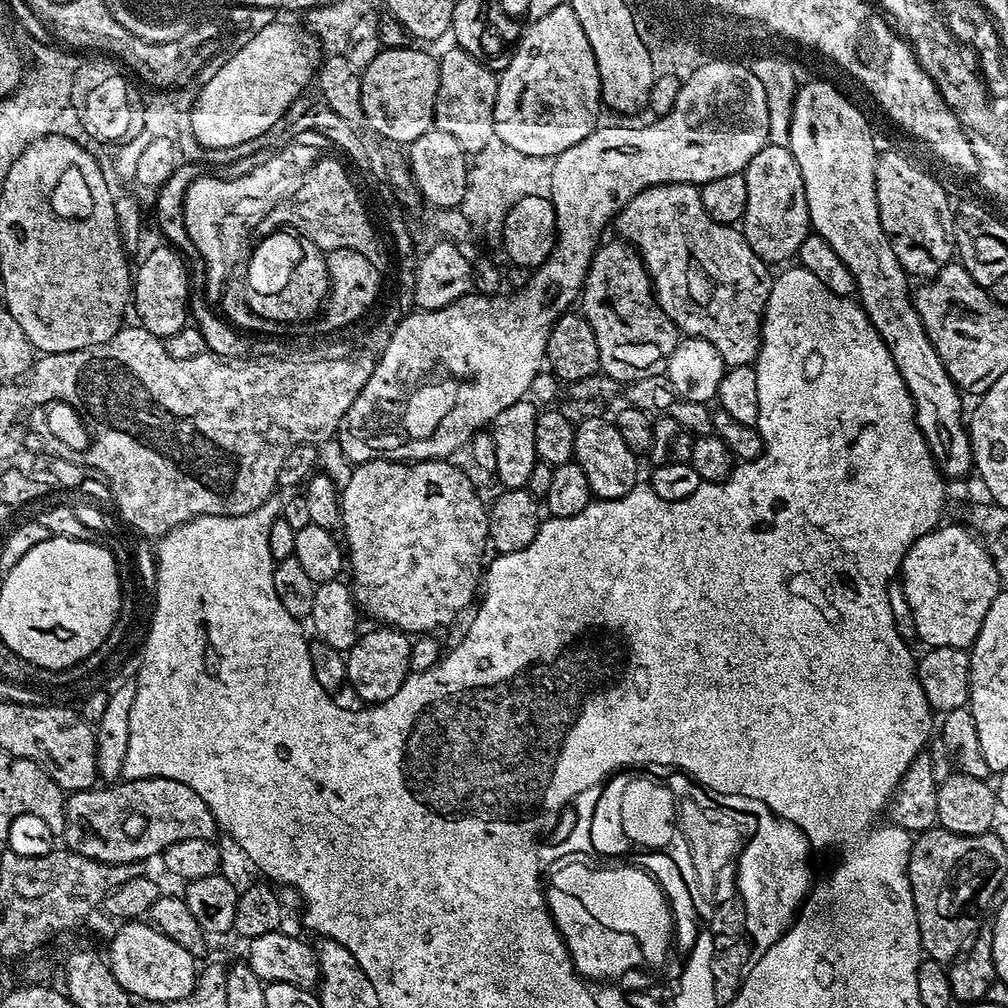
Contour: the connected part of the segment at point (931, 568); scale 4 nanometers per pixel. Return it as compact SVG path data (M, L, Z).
M963 523L946 524L933 528L912 543L900 563L898 579L904 584L919 642L928 648L950 646L968 650L975 642L978 630L982 630L982 618L986 618L986 610L990 610L990 602L994 602L994 598L1002 591L1002 585L984 541Z

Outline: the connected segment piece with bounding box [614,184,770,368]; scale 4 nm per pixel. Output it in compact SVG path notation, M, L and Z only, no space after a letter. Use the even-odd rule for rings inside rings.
M659 184L653 188L642 190L642 194L635 196L635 198L620 211L619 216L617 216L614 221L614 228L617 228L617 230L621 232L617 233L619 233L627 243L631 244L644 260L648 277L652 279L652 291L656 294L656 301L660 303L661 310L674 321L677 329L679 329L685 337L710 342L710 346L714 346L714 350L718 350L718 354L722 354L722 358L728 368L746 366L747 364L755 365L756 355L760 352L760 341L764 327L764 307L768 301L768 290L770 287L770 275L768 276L768 272L770 272L770 268L769 265L758 258L758 254L754 254L754 250L750 250L744 233L739 227L731 224L723 224L722 222L714 222L714 218L710 218L710 214L706 214L706 210L702 206L700 189L697 185Z

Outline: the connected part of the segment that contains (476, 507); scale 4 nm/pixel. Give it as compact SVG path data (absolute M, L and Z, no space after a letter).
M451 459L442 460L418 460L415 462L401 462L398 460L371 460L365 464L357 464L350 474L350 482L340 493L340 509L342 510L343 543L346 545L346 560L353 568L351 583L354 585L354 595L359 611L365 617L373 616L373 621L384 626L391 626L400 629L401 632L409 634L432 634L443 624L448 624L463 608L471 609L477 599L476 587L481 587L482 573L486 568L484 560L484 547L489 547L488 539L488 508L480 501L480 496L476 493L476 488L472 485L472 480L460 468L452 465Z

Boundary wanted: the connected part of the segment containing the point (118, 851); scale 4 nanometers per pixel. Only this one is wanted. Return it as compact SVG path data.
M151 776L145 780L124 780L107 786L93 786L82 792L71 793L64 805L64 830L62 839L71 851L86 858L101 860L107 864L138 864L148 862L151 856L159 857L170 846L181 840L211 840L218 836L218 825L210 806L182 782L170 778Z

